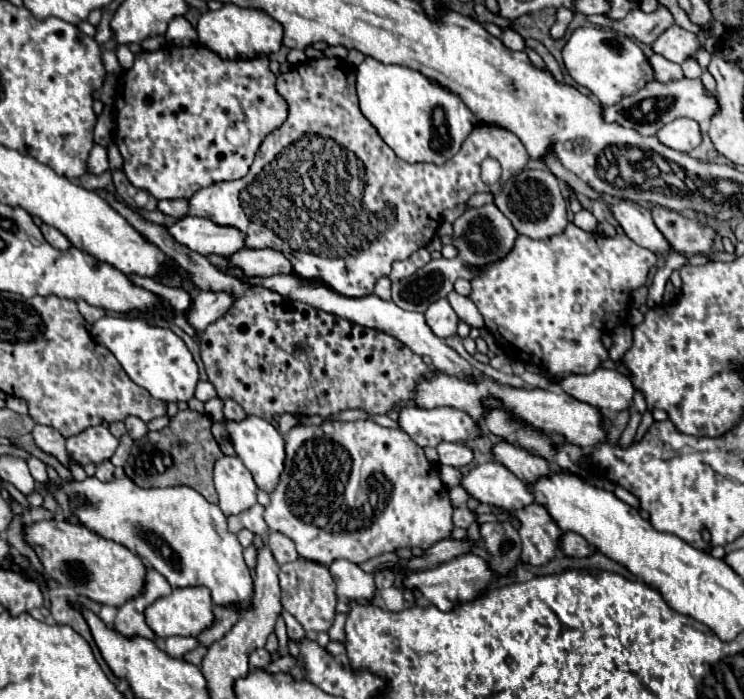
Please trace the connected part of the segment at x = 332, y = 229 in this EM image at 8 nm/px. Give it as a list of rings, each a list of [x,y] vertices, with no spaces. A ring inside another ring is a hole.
[[[328,57],[304,61],[278,75],[276,89],[290,107],[288,119],[262,141],[246,177],[200,189],[188,201],[188,213],[194,217],[206,217],[216,225],[236,227],[244,233],[244,245],[248,249],[278,249],[278,253],[286,253],[294,265],[292,271],[298,273],[298,277],[322,281],[322,285],[330,285],[330,289],[344,297],[366,297],[374,293],[374,285],[380,277],[390,275],[394,261],[404,261],[410,253],[430,243],[442,223],[444,209],[464,203],[474,193],[498,193],[502,183],[520,173],[530,157],[514,133],[480,123],[466,139],[468,149],[460,149],[444,165],[410,165],[396,157],[362,115],[354,81],[354,65],[344,59]],[[486,157],[494,157],[502,165],[502,179],[496,185],[486,185],[480,179],[480,163]]]

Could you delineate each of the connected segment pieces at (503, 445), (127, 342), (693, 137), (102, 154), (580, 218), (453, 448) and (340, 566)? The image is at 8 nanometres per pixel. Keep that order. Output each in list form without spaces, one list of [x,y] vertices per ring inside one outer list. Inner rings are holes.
[[[506,441],[496,443],[490,453],[492,453],[494,461],[498,461],[506,469],[510,469],[522,481],[534,481],[536,477],[548,475],[552,471],[550,463],[546,459],[530,455],[528,451],[516,447],[516,445],[510,445]]]
[[[106,315],[92,325],[90,333],[118,359],[126,375],[136,385],[144,387],[152,397],[164,403],[180,403],[190,401],[194,397],[194,389],[198,383],[198,367],[184,341],[168,327],[150,325],[142,317]]]
[[[674,119],[670,123],[666,123],[658,133],[656,133],[658,141],[662,141],[666,147],[676,149],[676,151],[692,151],[696,145],[700,145],[702,135],[700,135],[700,127],[696,121],[692,119]]]
[[[94,145],[94,149],[90,151],[90,157],[88,157],[88,173],[92,173],[92,175],[102,175],[104,171],[108,171],[106,147]]]
[[[582,209],[580,213],[576,213],[576,215],[574,215],[574,221],[572,221],[572,223],[574,223],[574,225],[578,225],[580,229],[586,229],[588,233],[596,231],[596,225],[598,225],[596,217],[594,217],[590,211],[586,211],[586,209]]]
[[[442,441],[436,449],[438,449],[442,465],[464,467],[464,465],[468,465],[472,461],[472,451],[468,447],[464,447],[462,443],[444,443]]]
[[[334,561],[330,565],[330,573],[336,583],[336,593],[350,601],[372,601],[376,597],[374,573],[366,573],[360,565],[352,561]]]

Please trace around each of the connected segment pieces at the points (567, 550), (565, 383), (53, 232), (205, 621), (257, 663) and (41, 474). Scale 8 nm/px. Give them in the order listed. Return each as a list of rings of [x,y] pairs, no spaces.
[[[564,533],[560,549],[568,557],[592,557],[598,551],[592,543],[588,543],[584,537],[576,533]]]
[[[598,367],[590,375],[570,375],[560,381],[560,387],[578,401],[590,403],[606,411],[626,411],[634,403],[632,381],[610,369]]]
[[[42,225],[40,229],[42,229],[44,239],[46,239],[52,247],[56,247],[56,249],[70,249],[70,247],[72,247],[70,241],[66,239],[66,235],[60,233],[58,229],[54,229],[54,227],[50,227],[50,225]]]
[[[206,587],[174,589],[170,595],[160,597],[152,605],[148,605],[144,615],[146,615],[146,625],[156,633],[158,639],[166,639],[166,637],[172,637],[172,635],[196,637],[200,631],[210,627],[210,623],[214,619],[210,591]]]
[[[254,649],[250,653],[250,667],[256,669],[256,667],[266,667],[270,663],[270,655],[266,649]]]
[[[30,457],[28,459],[28,467],[30,467],[30,473],[32,473],[32,477],[38,481],[38,483],[48,483],[48,473],[46,473],[46,465],[40,461],[40,459],[36,459],[36,457]]]

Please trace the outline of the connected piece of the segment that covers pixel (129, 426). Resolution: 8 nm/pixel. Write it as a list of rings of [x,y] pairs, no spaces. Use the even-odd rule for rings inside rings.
[[[126,417],[124,419],[124,425],[126,425],[126,431],[128,431],[128,435],[132,437],[132,439],[140,439],[140,437],[144,437],[146,435],[146,423],[142,421],[142,419],[138,419],[138,417]]]

